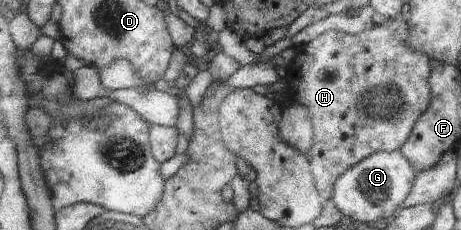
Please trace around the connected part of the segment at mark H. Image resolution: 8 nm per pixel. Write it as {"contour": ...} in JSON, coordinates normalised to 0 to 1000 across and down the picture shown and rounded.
{"contour":[[[879,70],[844,78],[837,100],[816,104],[816,117],[781,152],[729,130],[705,135],[672,178],[668,204],[681,213],[672,239],[659,239],[664,213],[651,161],[633,174],[636,209],[625,239],[614,339],[633,391],[638,448],[668,483],[668,517],[675,517],[677,552],[683,552],[683,604],[666,670],[685,813],[707,874],[718,865],[727,796],[772,709],[816,661],[868,657],[935,439],[928,335],[946,300],[946,274],[937,274],[920,222],[898,222],[885,196],[881,170],[887,130]]]}

